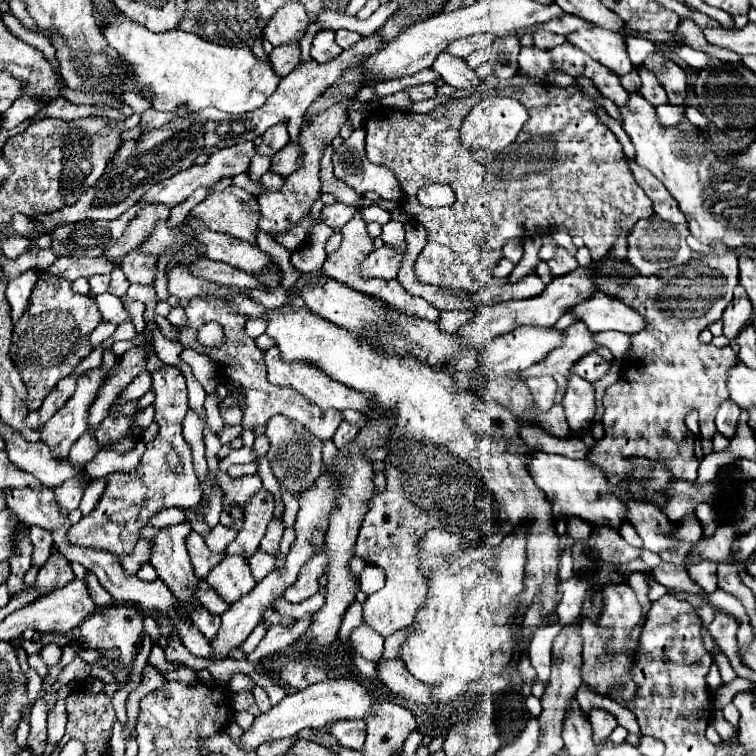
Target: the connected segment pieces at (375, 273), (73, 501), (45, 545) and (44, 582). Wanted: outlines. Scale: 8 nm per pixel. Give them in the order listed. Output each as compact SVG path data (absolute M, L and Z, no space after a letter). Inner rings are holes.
M382 246L380 250L370 252L362 260L360 276L364 280L368 280L368 278L384 278L384 280L396 278L398 268L402 264L402 258L404 258L402 252L398 252L398 250L390 248L390 246Z
M70 480L57 486L55 494L61 494L61 512L68 516L69 512L79 507L83 495L84 483L81 480Z
M35 525L29 526L28 531L30 542L32 542L32 546L34 546L32 560L34 560L34 564L40 568L40 566L48 560L50 550L52 550L52 546L54 546L52 532Z
M54 550L50 560L40 568L38 578L34 582L34 590L40 596L46 596L58 588L68 586L70 582L74 582L74 572L70 568L70 562L66 558L62 558L60 554L56 554L56 550Z

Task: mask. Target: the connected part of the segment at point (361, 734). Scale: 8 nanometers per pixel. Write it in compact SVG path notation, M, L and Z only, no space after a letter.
M338 720L332 724L330 732L334 734L340 746L352 748L352 750L362 750L364 740L366 740L364 720Z

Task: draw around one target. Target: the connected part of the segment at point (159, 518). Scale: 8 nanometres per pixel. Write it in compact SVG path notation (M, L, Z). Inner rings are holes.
M166 508L166 510L158 512L158 514L154 514L148 524L154 526L154 528L166 528L170 524L180 524L184 520L186 520L186 516L184 516L182 510L178 510L178 508Z

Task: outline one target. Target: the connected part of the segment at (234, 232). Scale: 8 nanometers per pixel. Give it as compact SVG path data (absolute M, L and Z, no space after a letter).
M228 186L220 194L210 194L192 210L190 216L202 220L216 232L246 240L252 246L256 244L260 206L256 196L238 186Z

